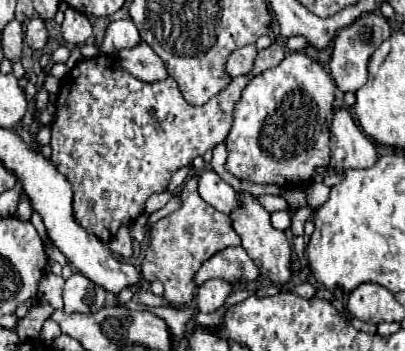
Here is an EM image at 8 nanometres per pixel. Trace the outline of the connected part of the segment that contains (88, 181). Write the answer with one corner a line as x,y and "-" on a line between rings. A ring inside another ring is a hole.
275,40
267,50
263,50
263,52
257,54
255,64
253,64
253,70
251,70
247,76
237,76
237,78
233,78
231,84
229,84
223,92
219,92
219,96
213,96
213,98
211,98
207,104
203,104
203,106
191,106
189,102
185,102
185,98
181,96
181,92
179,92
179,88
177,88
177,82
175,82
171,76
169,76
167,80
163,80
163,82
153,82
153,84
137,80
137,78
131,76
129,72
121,70
119,58
117,58
115,54
111,54
111,56
99,54
99,56
89,58
89,60
85,60
85,58
79,60
79,62
75,64
75,68
69,70
69,72
65,74
65,78
61,80
61,88
59,88
59,96
57,96
57,112
55,112
55,120
53,120
53,124
51,124
51,148
53,148
51,162
53,162
55,168
71,182
71,188
73,188
73,214
75,214
75,220
79,222
79,226
83,226
87,232
95,234
95,236
97,236
101,242
105,242
105,244
111,242
111,236
115,236
115,232
117,232
123,224
131,226
131,224
135,222
135,218
137,218
139,214
143,214
147,198
149,198
151,194
155,194
155,192
163,192
163,190
167,188
171,176
173,176
179,168
191,166
193,158
203,156
207,150
213,150
219,142
225,142
225,138
227,138
227,134
229,134
229,130
231,130
233,108
235,108
237,100
241,98
241,90
245,88
245,84
247,84
253,76
257,76
257,74
261,74
261,72
265,72
265,70
277,66
277,64
283,60
283,56
285,56
283,44
279,44
279,42

